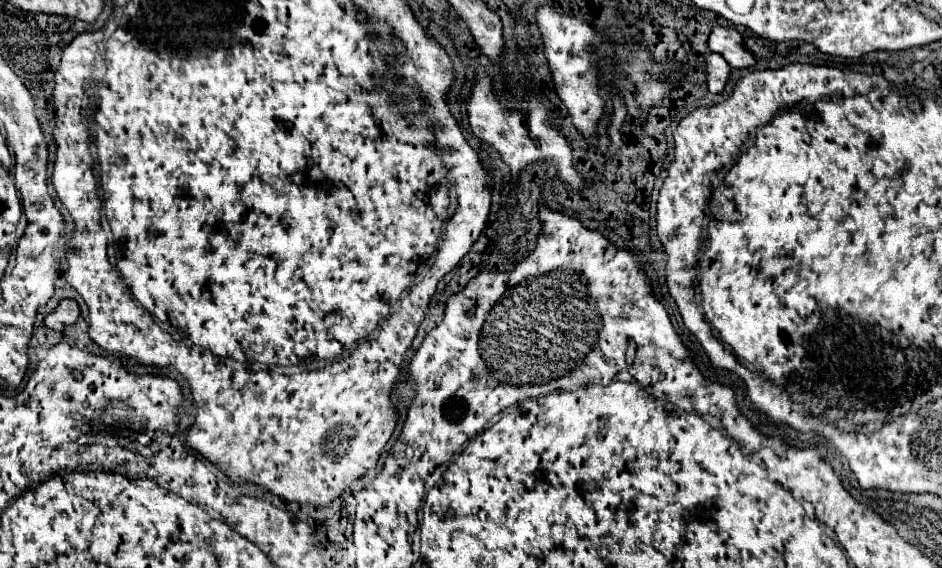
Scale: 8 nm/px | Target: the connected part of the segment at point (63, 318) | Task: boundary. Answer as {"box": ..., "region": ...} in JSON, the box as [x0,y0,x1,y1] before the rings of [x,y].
{"box":[44,299,80,331],"region":[[[62,299],[58,303],[58,307],[46,315],[44,323],[46,327],[54,329],[54,331],[64,331],[68,325],[72,325],[76,319],[80,317],[80,309],[78,309],[78,303],[74,299]]]}

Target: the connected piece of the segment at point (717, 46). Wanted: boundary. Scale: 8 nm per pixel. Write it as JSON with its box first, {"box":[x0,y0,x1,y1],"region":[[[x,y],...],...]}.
{"box":[708,25,754,69],"region":[[[714,25],[708,39],[708,49],[714,53],[720,53],[730,67],[742,69],[742,67],[754,65],[754,57],[744,47],[742,35],[736,29]]]}

